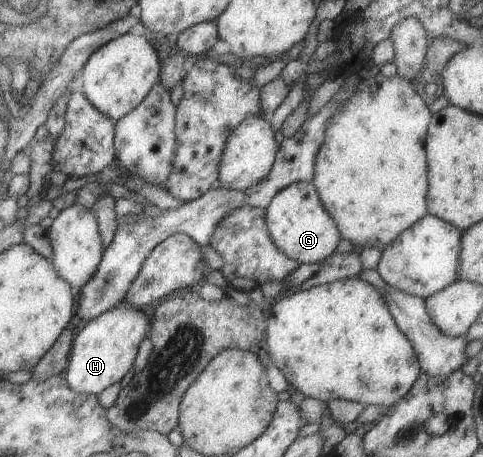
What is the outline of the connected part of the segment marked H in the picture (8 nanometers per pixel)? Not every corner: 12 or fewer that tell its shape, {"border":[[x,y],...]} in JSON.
{"border":[[119,303],[72,340],[62,374],[97,396],[133,367],[150,316]]}

